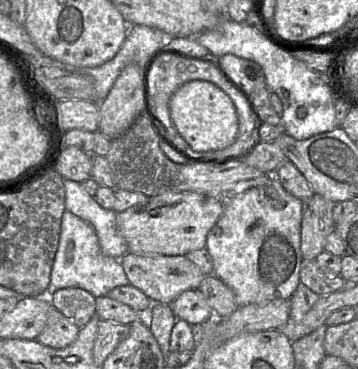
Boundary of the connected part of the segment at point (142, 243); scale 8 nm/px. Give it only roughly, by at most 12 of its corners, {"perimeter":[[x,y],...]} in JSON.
{"perimeter":[[166,191],[117,213],[128,253],[205,247],[224,202]]}

